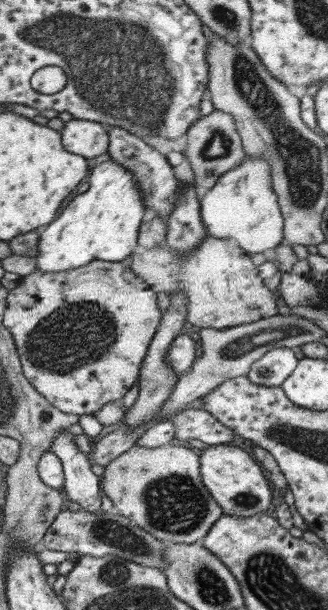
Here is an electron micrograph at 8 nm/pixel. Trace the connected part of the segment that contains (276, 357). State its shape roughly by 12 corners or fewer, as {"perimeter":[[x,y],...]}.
{"perimeter":[[272,348],[252,363],[246,377],[278,387],[298,361],[291,348]]}

